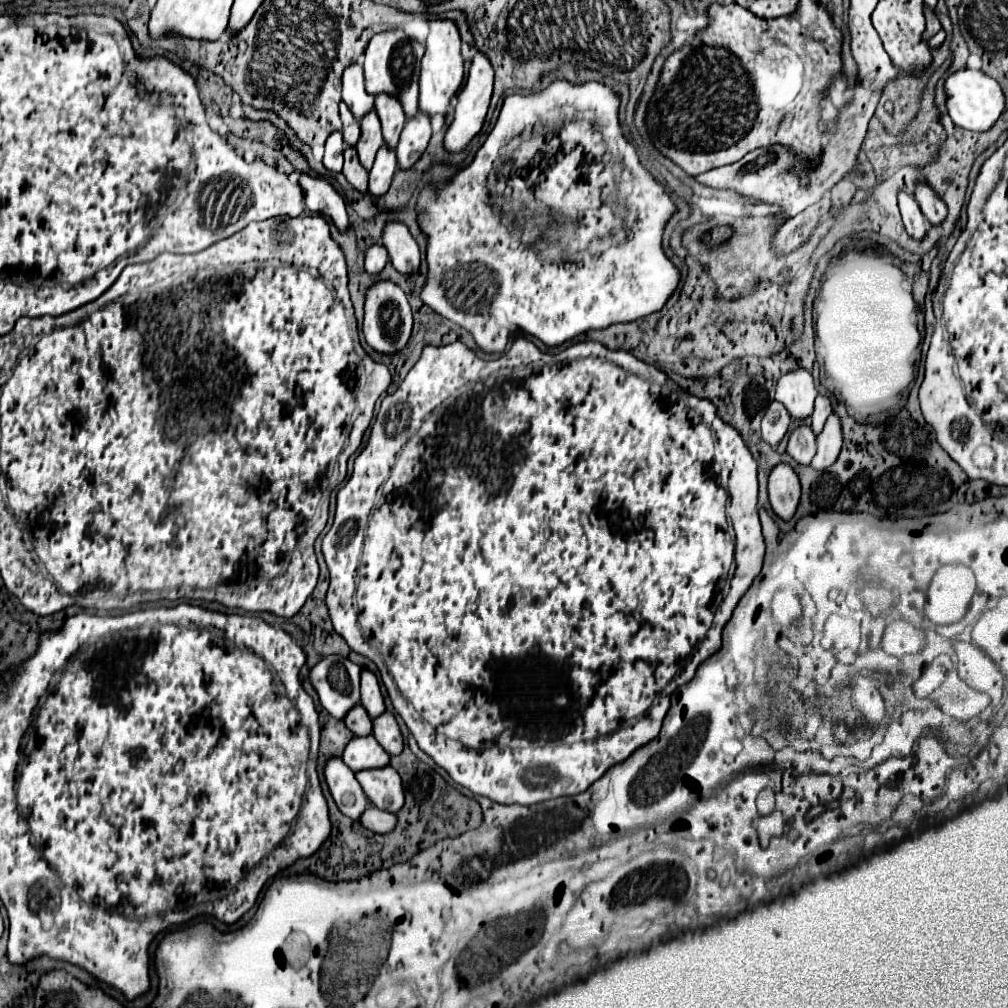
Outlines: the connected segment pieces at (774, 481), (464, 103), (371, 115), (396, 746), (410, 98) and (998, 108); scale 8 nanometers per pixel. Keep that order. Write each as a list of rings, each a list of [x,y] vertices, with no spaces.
[[[787,463],[775,465],[767,477],[767,491],[773,511],[783,519],[791,519],[801,497],[799,479],[793,467]]]
[[[481,51],[475,53],[475,59],[473,59],[473,65],[469,69],[469,75],[467,75],[467,81],[465,85],[461,87],[461,91],[457,93],[457,107],[455,107],[455,113],[453,113],[453,121],[449,125],[449,131],[445,135],[445,147],[449,151],[461,151],[467,147],[467,143],[481,131],[481,125],[485,121],[485,115],[487,115],[487,107],[489,107],[489,99],[491,99],[491,91],[493,91],[493,67],[489,63],[489,57]]]
[[[371,109],[369,113],[365,113],[365,117],[361,117],[361,137],[357,141],[357,153],[359,153],[361,165],[365,165],[365,169],[369,169],[369,165],[373,165],[373,157],[377,155],[381,141],[383,141],[381,123],[379,123],[375,109]]]
[[[385,711],[377,717],[373,717],[373,737],[377,739],[377,743],[389,753],[389,755],[397,755],[401,753],[403,747],[403,737],[399,731],[399,725],[393,717],[391,711]]]
[[[401,27],[385,29],[371,37],[365,49],[365,83],[371,95],[377,93],[397,93],[401,103],[405,105],[407,117],[417,111],[419,97],[419,69],[423,59],[423,45],[417,39],[409,39]]]
[[[971,67],[951,71],[945,77],[943,87],[945,87],[945,95],[947,95],[947,101],[945,101],[947,113],[953,119],[953,123],[959,127],[965,127],[971,131],[987,131],[993,127],[993,123],[1005,109],[1005,97],[1003,97],[1001,87],[997,85],[995,79],[991,79],[983,71],[975,71]]]

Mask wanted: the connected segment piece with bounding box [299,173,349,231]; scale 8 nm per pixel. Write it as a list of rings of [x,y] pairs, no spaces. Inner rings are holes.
[[[301,173],[299,175],[299,185],[305,189],[305,205],[307,205],[307,209],[311,209],[313,213],[331,217],[333,223],[341,231],[349,227],[345,201],[327,179],[323,179],[319,175]]]

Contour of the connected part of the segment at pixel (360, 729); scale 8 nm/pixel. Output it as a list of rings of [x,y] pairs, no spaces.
[[[357,703],[355,707],[351,707],[343,719],[343,723],[355,733],[355,735],[369,735],[369,725],[371,725],[371,717],[369,713],[365,713],[365,707],[361,703]]]

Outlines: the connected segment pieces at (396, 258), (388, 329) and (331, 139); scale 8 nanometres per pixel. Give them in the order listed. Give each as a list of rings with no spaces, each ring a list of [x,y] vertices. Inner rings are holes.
[[[387,221],[381,235],[383,245],[391,255],[391,263],[397,271],[409,273],[419,267],[419,247],[411,237],[407,225],[401,221]]]
[[[377,279],[367,291],[365,291],[365,315],[363,315],[363,333],[367,343],[379,351],[379,353],[393,353],[397,349],[403,349],[411,337],[413,317],[411,307],[407,301],[407,295],[403,289],[389,281],[389,279]]]
[[[333,131],[325,141],[325,155],[323,155],[323,163],[329,171],[339,173],[343,169],[343,149],[345,141],[341,131]]]

